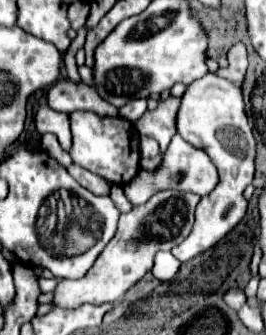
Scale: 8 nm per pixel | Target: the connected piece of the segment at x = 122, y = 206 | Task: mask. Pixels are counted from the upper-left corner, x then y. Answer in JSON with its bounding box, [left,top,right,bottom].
[109,184,132,213]

